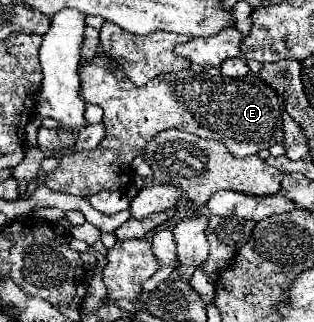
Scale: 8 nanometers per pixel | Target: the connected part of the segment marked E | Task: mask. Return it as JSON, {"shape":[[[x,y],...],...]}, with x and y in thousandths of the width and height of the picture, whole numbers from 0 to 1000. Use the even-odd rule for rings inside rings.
{"shape":[[[309,174],[290,205],[258,211],[258,298],[264,311],[283,311],[296,323],[315,323],[334,348],[328,391],[334,391],[334,429],[322,447],[293,469],[245,472],[226,481],[204,481],[188,491],[188,509],[169,534],[143,540],[143,571],[175,596],[239,602],[239,609],[290,609],[328,590],[401,593],[404,578],[424,559],[424,522],[417,503],[462,466],[468,441],[506,416],[513,404],[570,398],[608,416],[627,416],[640,429],[691,429],[723,447],[723,460],[748,484],[793,484],[818,478],[831,466],[863,460],[882,441],[901,441],[901,366],[895,366],[895,329],[882,292],[844,261],[825,255],[825,242],[787,230],[774,242],[717,242],[717,236],[666,236],[653,224],[545,224],[519,230],[462,267],[430,267],[411,255],[385,224],[360,217],[334,180]]]}

